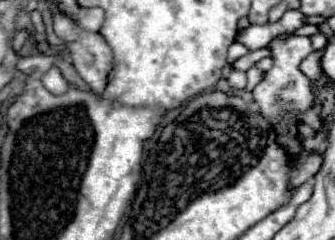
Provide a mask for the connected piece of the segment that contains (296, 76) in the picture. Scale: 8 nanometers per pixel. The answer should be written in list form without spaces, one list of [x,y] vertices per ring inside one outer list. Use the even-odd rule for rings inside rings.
[[[277,35],[267,45],[271,49],[273,67],[263,73],[261,83],[253,89],[253,101],[259,105],[261,117],[273,125],[273,131],[277,133],[277,143],[285,145],[289,153],[301,153],[301,145],[297,145],[297,121],[305,121],[307,111],[315,105],[315,95],[309,77],[299,69],[301,61],[313,53],[313,45],[309,37],[301,35],[289,35],[287,39],[281,39],[283,35]]]

